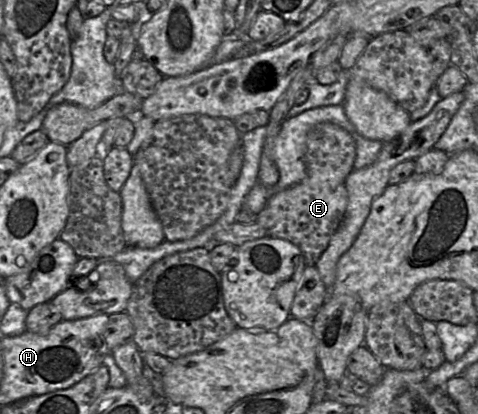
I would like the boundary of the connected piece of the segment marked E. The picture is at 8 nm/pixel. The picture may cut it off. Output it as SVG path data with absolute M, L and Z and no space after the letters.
M321 122L309 130L306 146L306 176L301 182L272 195L263 210L257 215L256 222L267 231L268 236L287 240L296 245L303 253L306 266L315 266L343 220L348 203L345 181L353 170L356 143L352 135L345 129L330 122Z

